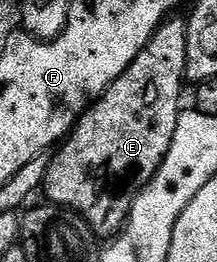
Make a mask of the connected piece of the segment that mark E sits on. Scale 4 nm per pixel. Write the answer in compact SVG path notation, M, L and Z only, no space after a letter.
M170 16L153 33L153 38L131 60L131 64L109 85L101 97L77 120L77 125L69 131L67 137L56 147L49 159L43 194L55 206L65 206L81 215L93 229L98 239L109 240L121 233L126 220L141 192L142 186L159 172L171 140L175 140L175 124L183 109L181 89L187 86L185 69L187 68L187 30L188 21L184 17Z

